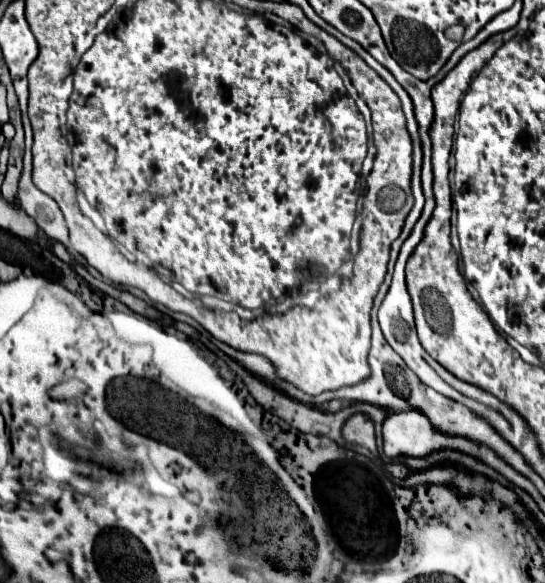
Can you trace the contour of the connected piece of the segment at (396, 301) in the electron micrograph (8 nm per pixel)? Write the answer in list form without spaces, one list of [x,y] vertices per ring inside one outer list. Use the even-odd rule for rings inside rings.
[[[414,229],[414,235],[412,235],[410,239],[406,239],[404,245],[402,245],[402,249],[400,249],[400,255],[398,255],[398,261],[396,261],[396,269],[394,269],[394,277],[392,277],[392,285],[390,285],[390,289],[388,289],[388,293],[386,293],[384,301],[382,301],[382,305],[380,305],[380,309],[378,309],[378,321],[380,321],[380,329],[382,329],[382,333],[384,333],[386,341],[388,341],[388,345],[404,359],[404,363],[406,363],[428,387],[436,389],[436,391],[442,393],[442,395],[448,395],[450,385],[448,385],[446,381],[442,381],[442,379],[434,373],[434,369],[432,369],[432,367],[424,361],[424,357],[422,357],[424,349],[422,349],[422,345],[420,345],[420,341],[418,341],[418,337],[416,337],[414,315],[412,315],[412,303],[410,303],[410,295],[408,295],[408,291],[406,291],[406,281],[404,281],[404,267],[406,267],[408,257],[412,255],[412,251],[414,251],[416,245],[418,245],[418,239],[420,239],[418,235],[420,235],[420,233],[422,233],[422,229]]]

